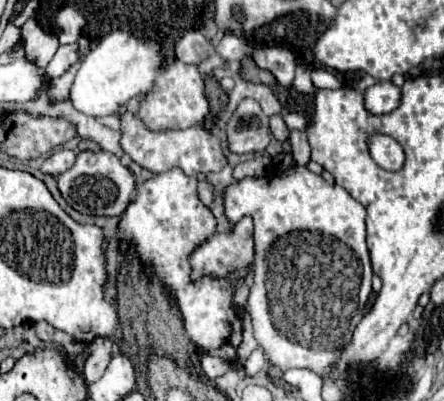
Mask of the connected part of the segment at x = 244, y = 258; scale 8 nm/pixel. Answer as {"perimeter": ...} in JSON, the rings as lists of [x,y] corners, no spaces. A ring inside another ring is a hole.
{"perimeter":[[[243,218],[231,230],[225,230],[223,234],[217,234],[215,238],[211,238],[211,242],[205,242],[203,246],[199,246],[191,254],[191,258],[189,258],[189,266],[191,266],[189,278],[193,282],[201,280],[203,276],[227,278],[227,280],[233,282],[233,292],[237,292],[243,286],[245,276],[249,274],[251,262],[253,262],[253,222],[251,222],[251,218]]]}

